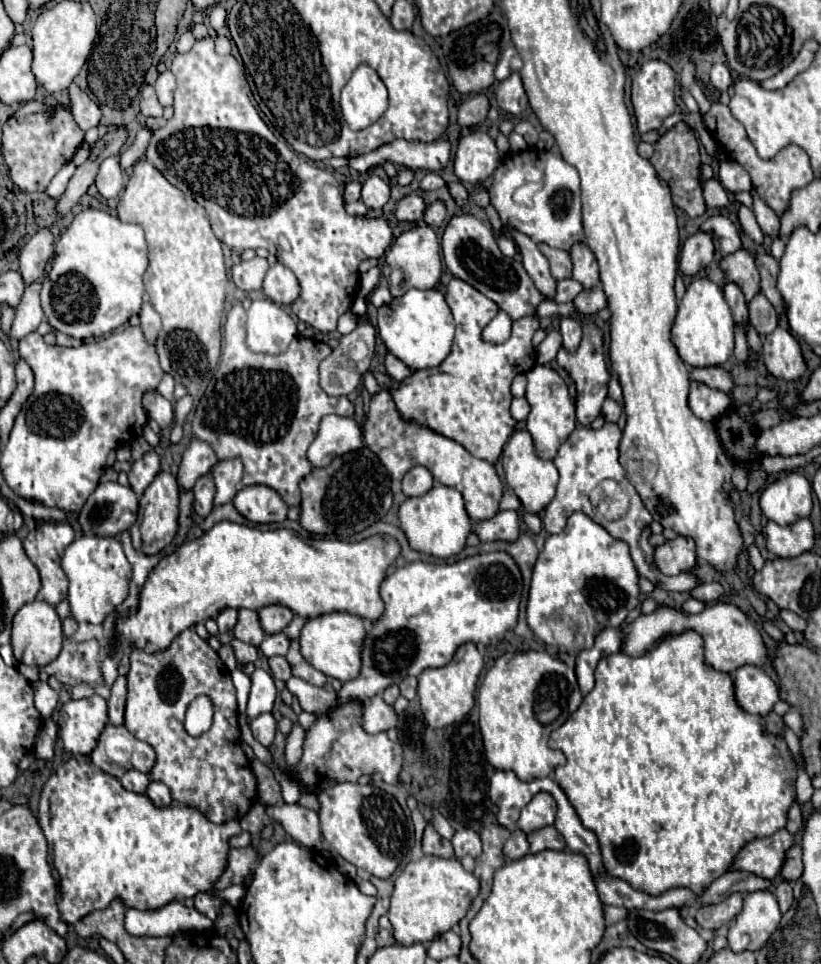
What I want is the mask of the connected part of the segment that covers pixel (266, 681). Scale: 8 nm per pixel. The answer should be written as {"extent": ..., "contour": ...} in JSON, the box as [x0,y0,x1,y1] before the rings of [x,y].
{"extent":[246,668,276,720],"contour":[[[260,668],[252,672],[250,680],[252,680],[252,688],[250,688],[250,698],[246,706],[246,716],[252,720],[262,712],[272,712],[274,700],[276,700],[276,686],[272,676]]]}

